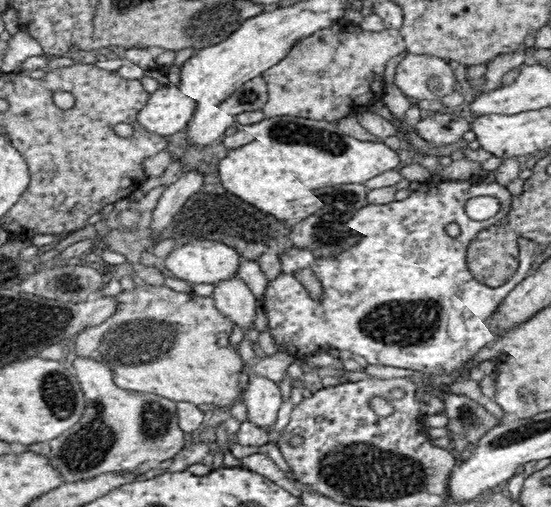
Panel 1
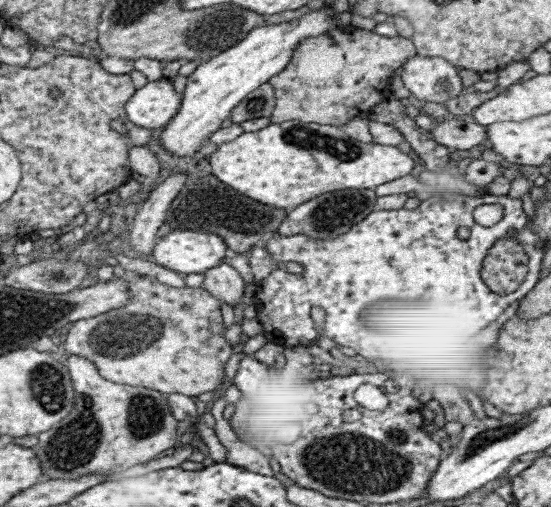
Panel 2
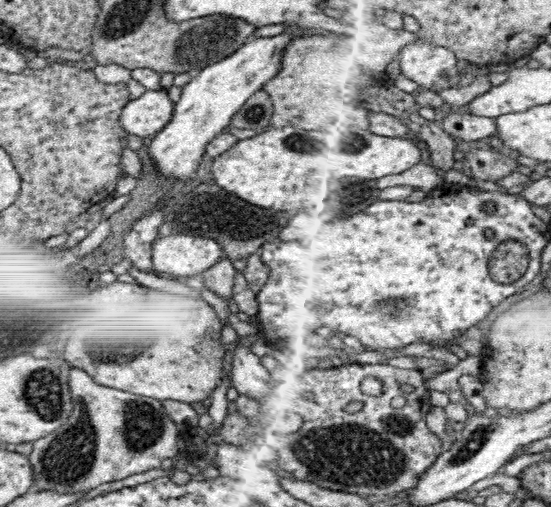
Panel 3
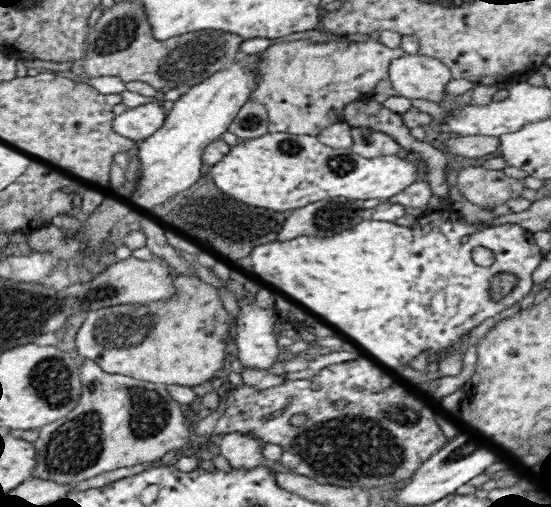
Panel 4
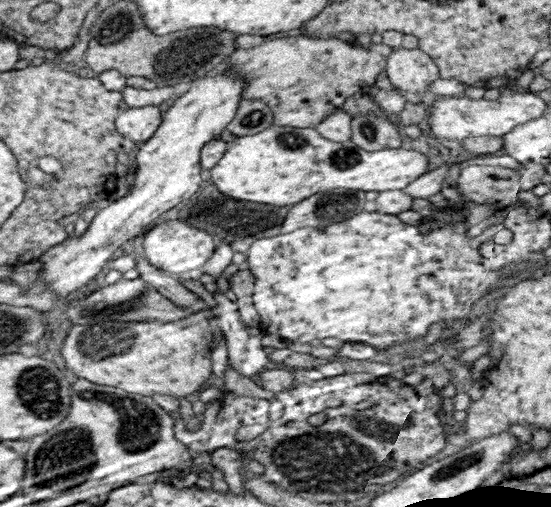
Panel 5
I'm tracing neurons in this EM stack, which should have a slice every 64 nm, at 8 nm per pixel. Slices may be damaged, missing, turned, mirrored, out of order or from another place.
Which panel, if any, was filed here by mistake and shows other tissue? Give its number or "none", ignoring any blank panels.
none

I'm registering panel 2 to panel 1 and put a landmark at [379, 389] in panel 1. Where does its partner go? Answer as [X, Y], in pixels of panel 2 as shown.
[370, 382]

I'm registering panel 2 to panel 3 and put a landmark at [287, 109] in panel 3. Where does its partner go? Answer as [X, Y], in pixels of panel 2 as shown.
[289, 101]

